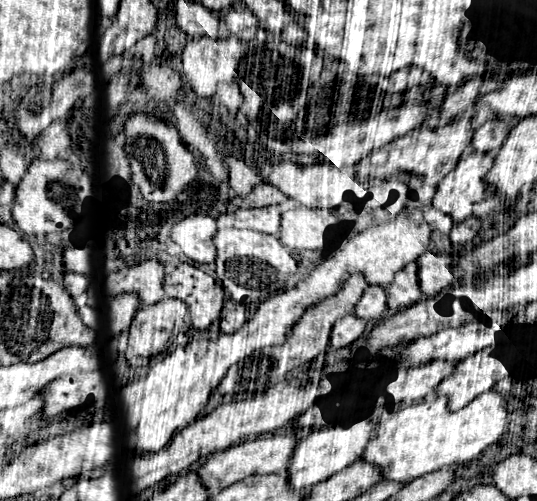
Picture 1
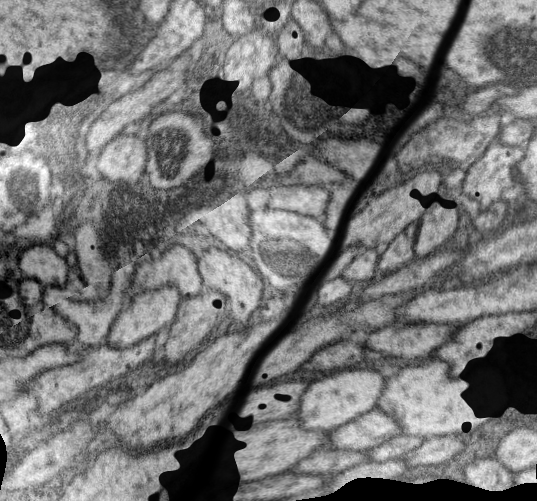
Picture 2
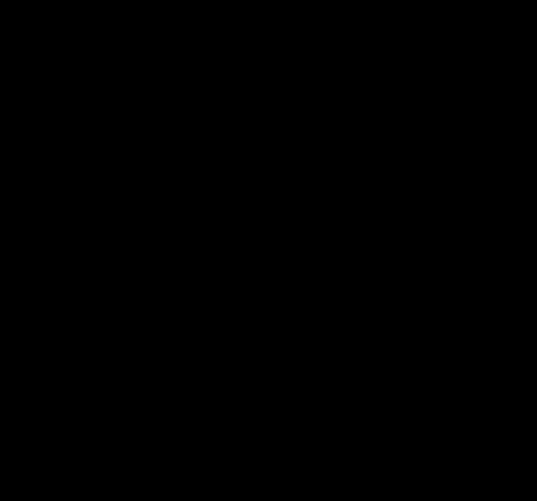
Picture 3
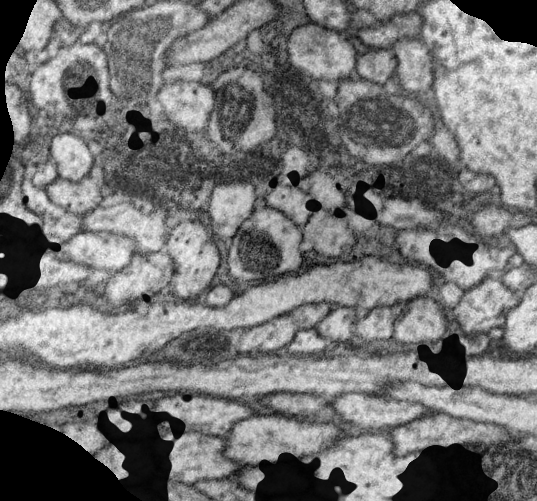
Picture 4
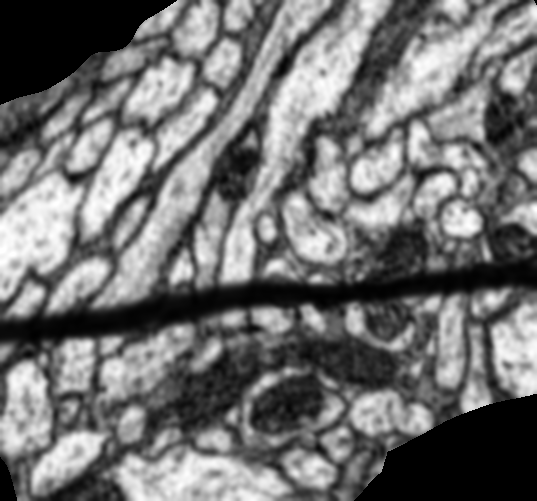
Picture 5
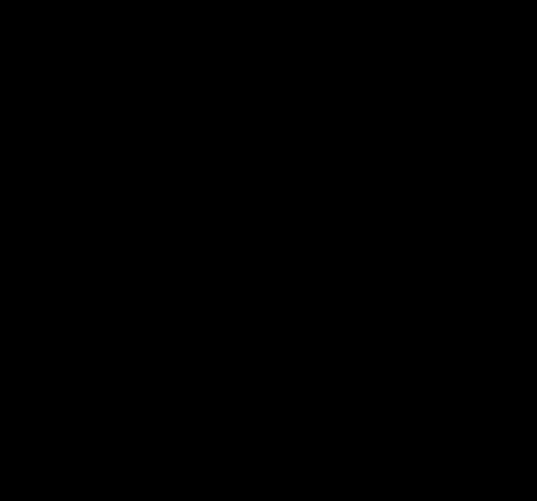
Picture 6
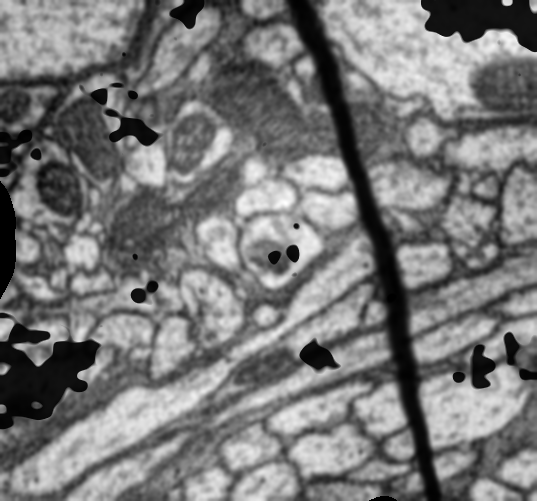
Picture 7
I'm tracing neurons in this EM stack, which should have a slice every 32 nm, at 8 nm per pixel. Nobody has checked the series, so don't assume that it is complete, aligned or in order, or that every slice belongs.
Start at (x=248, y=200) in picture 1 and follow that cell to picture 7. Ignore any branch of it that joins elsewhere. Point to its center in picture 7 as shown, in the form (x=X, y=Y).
(x=319, y=171)

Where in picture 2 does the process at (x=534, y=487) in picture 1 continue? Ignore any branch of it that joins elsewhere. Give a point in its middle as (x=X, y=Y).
(x=522, y=448)

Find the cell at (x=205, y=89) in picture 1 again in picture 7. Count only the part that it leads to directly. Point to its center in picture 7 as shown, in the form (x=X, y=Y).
(x=273, y=43)

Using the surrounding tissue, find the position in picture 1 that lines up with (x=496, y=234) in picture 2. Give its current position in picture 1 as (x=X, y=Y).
(x=472, y=246)

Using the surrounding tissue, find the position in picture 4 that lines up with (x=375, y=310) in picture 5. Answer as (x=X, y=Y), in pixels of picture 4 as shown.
(x=237, y=121)

